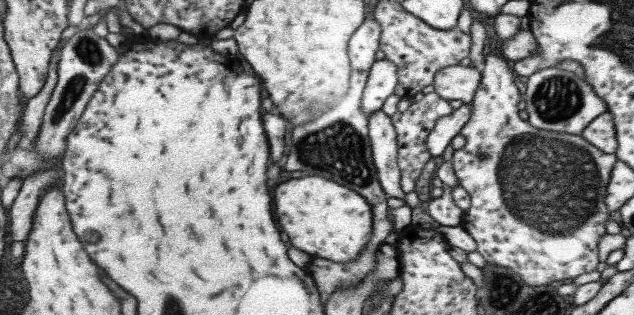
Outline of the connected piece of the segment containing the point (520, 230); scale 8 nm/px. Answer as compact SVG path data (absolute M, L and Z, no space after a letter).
M488 54L485 58L485 66L481 70L483 73L482 81L473 101L472 117L461 131L461 135L466 138L467 142L462 149L455 150L452 157L459 185L469 190L471 197L470 209L468 212L463 213L461 226L477 241L477 250L486 258L488 263L513 269L518 275L522 276L522 279L528 285L546 285L552 283L552 281L574 279L574 277L580 277L584 273L596 271L600 256L600 240L606 234L606 223L615 218L615 214L610 211L606 200L614 164L616 163L616 154L606 153L605 150L598 149L598 146L592 145L579 133L549 132L538 129L528 120L522 119L520 112L524 109L520 101L522 101L523 94L520 93L520 89L514 83L515 72L512 69L512 62L502 54L499 56Z

